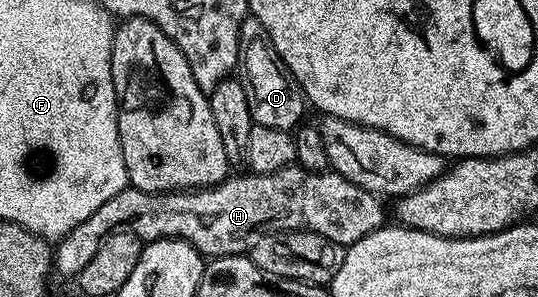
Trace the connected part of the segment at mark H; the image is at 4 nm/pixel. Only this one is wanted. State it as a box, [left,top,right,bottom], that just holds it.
[53,165,384,277]

